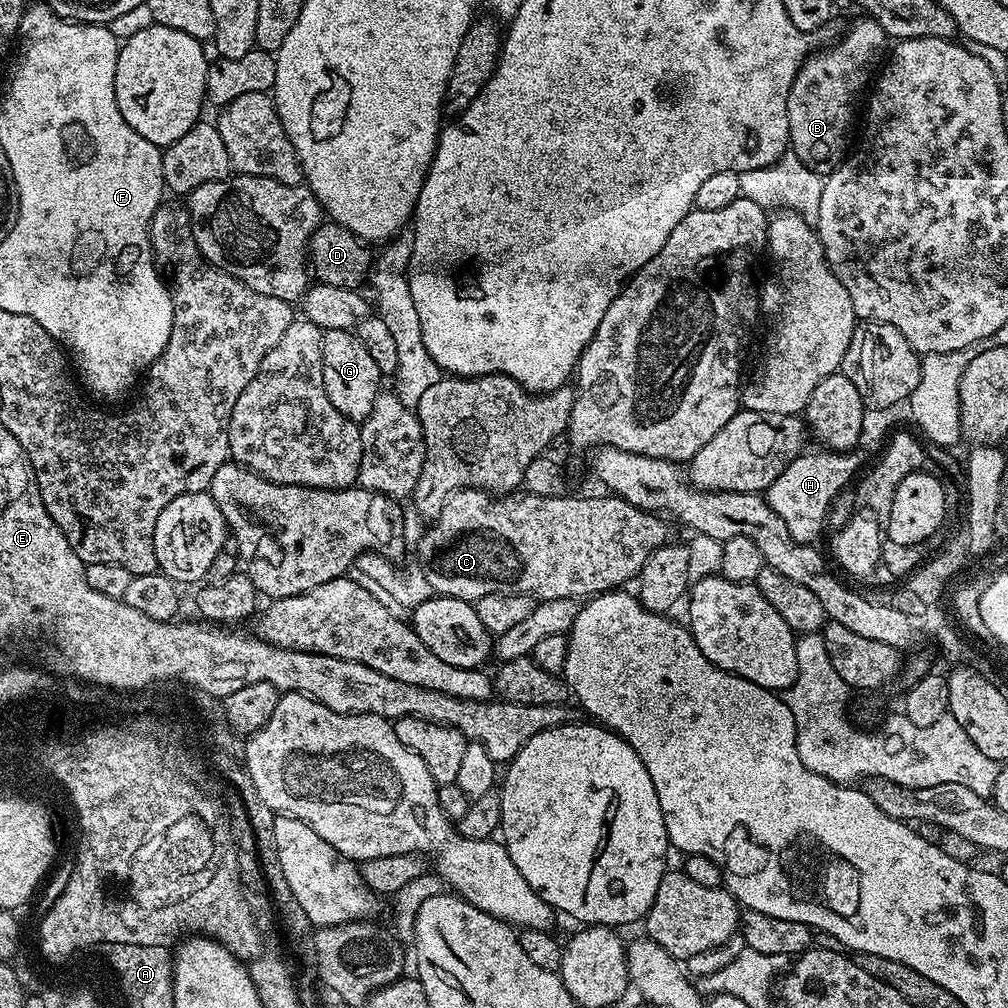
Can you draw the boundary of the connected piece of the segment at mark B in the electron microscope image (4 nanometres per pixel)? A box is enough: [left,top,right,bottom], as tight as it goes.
[786,19,886,174]

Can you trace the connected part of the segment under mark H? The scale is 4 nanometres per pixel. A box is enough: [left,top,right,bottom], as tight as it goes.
[766,451,861,544]

